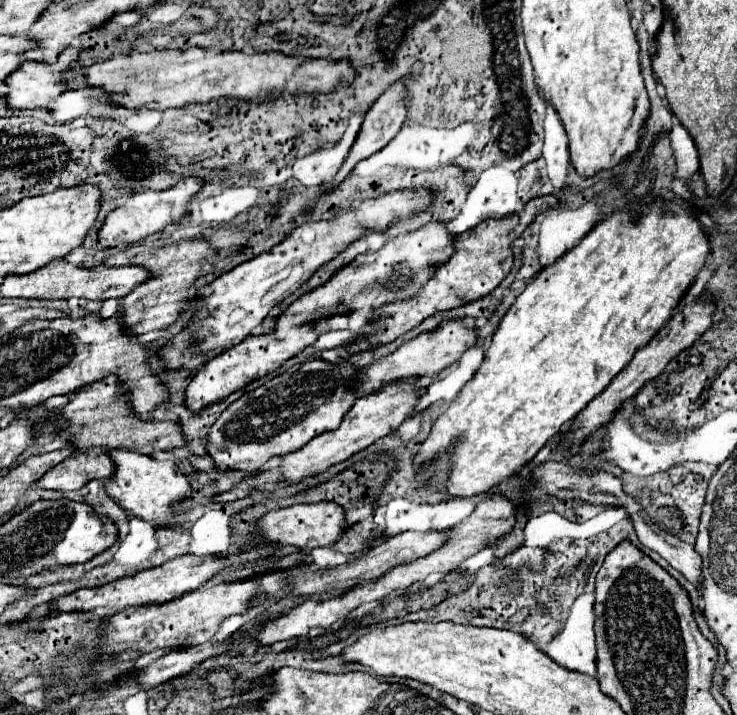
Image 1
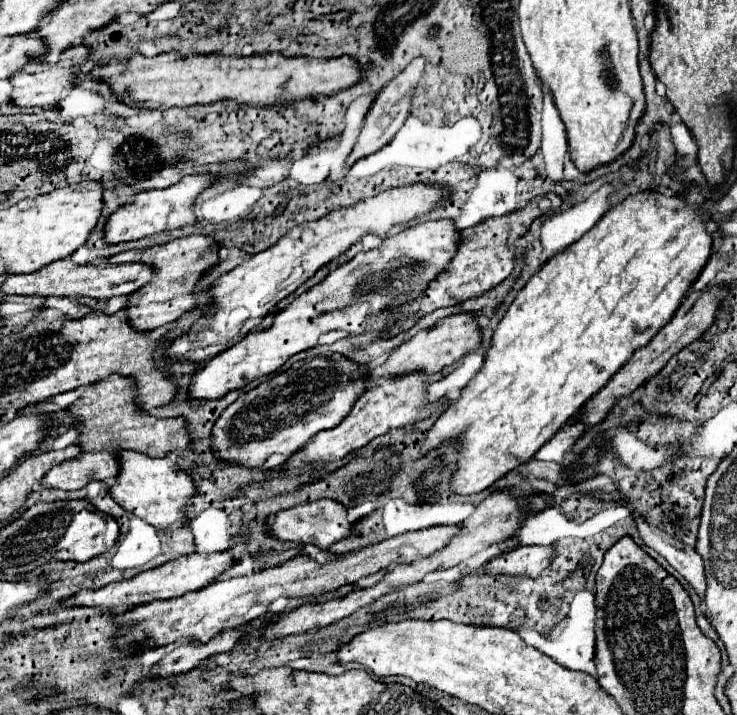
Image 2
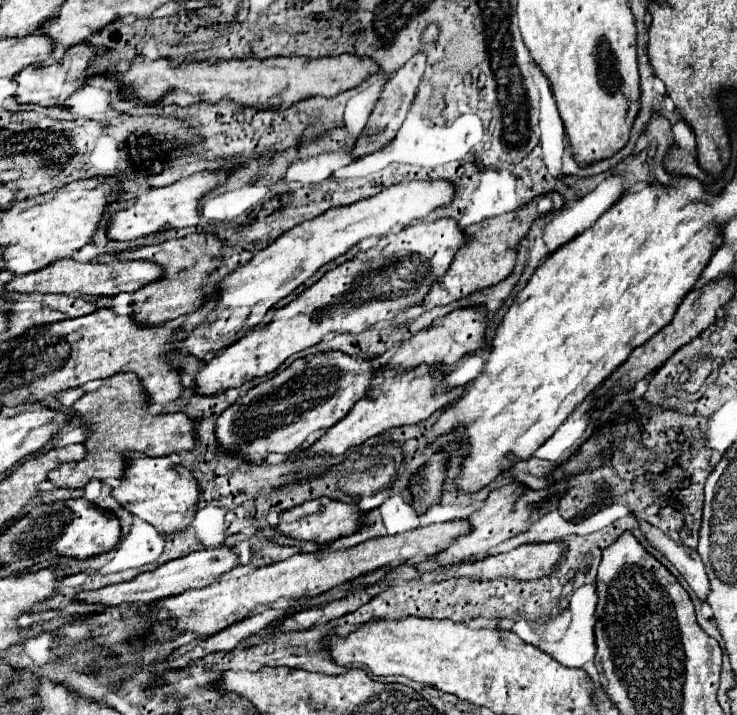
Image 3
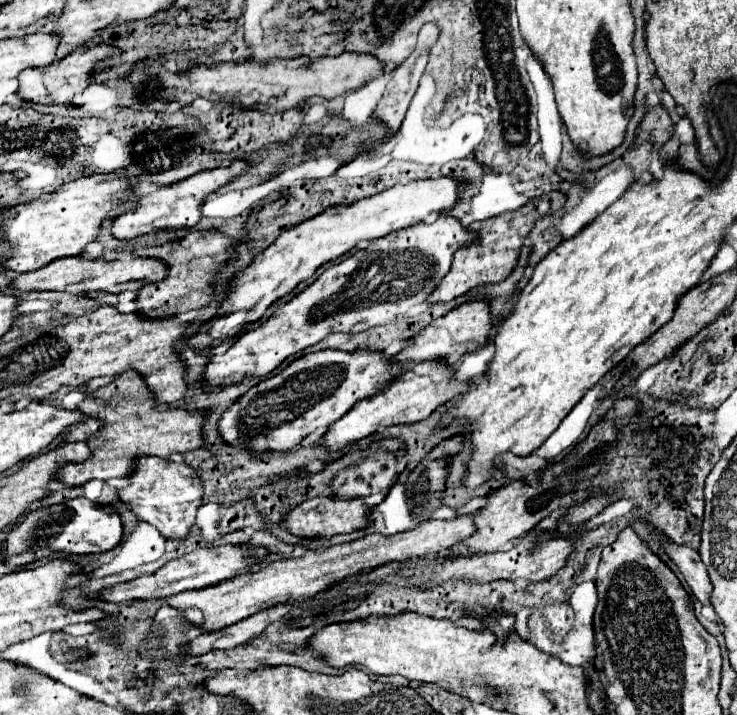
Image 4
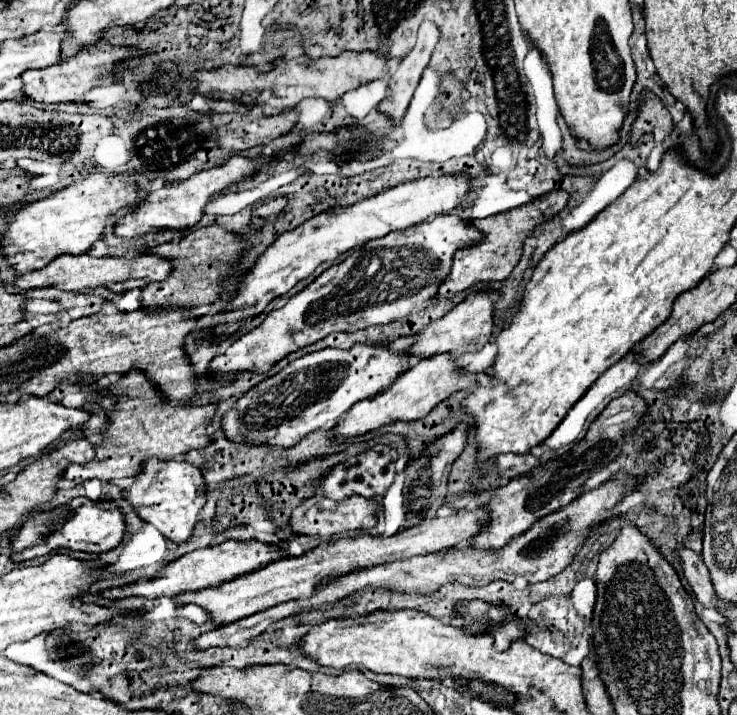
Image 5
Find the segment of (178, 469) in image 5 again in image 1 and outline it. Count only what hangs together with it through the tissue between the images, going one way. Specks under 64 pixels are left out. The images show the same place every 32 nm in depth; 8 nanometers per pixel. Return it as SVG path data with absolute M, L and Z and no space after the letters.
M110 450L110 456L116 464L116 472L110 482L106 482L108 496L122 506L124 510L132 512L134 516L154 524L156 528L172 526L176 520L174 506L184 500L184 496L190 496L192 486L188 478L172 468L172 462L168 460L156 460L146 454L136 454L130 450Z

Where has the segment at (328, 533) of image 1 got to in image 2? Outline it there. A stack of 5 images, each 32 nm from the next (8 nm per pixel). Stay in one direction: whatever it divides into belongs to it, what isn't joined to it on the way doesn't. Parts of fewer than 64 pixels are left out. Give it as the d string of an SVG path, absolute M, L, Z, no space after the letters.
M316 500L316 502L306 502L288 510L280 510L276 514L276 522L270 524L268 528L272 530L274 536L282 538L282 540L292 540L292 542L300 542L300 544L316 544L320 548L328 548L334 542L338 542L340 538L344 538L346 534L352 532L354 524L348 520L348 508L336 500Z

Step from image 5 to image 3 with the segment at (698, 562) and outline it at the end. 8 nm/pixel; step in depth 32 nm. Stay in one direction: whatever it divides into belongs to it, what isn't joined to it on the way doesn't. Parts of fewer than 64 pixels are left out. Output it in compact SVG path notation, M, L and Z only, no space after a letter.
M640 520L640 526L642 526L642 532L646 534L646 538L650 540L650 544L654 544L686 578L688 586L694 590L694 594L700 598L700 602L706 602L708 592L710 592L710 580L706 576L706 568L698 556L698 552L684 544L674 542L662 530L654 528L652 524L648 524L644 520Z

